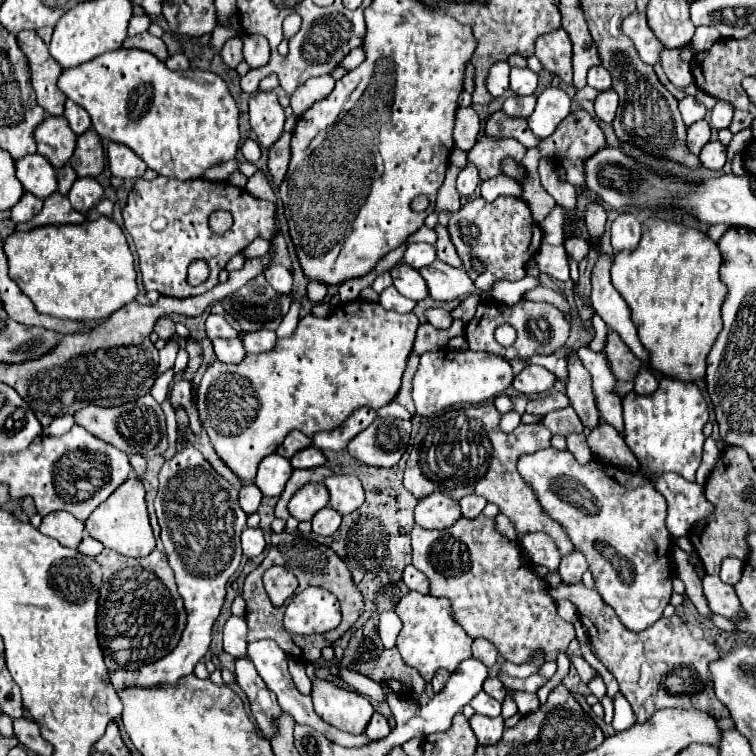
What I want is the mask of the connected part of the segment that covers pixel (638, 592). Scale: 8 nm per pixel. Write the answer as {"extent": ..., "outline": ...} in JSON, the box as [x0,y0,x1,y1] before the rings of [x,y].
{"extent":[519,448,673,632],"outline":[[[555,448],[521,456],[519,470],[527,484],[537,492],[537,498],[545,512],[565,528],[575,548],[581,550],[587,558],[589,570],[595,578],[597,592],[617,612],[621,624],[625,624],[625,628],[633,632],[641,632],[649,628],[657,618],[661,618],[673,592],[671,534],[665,526],[667,502],[647,480],[647,476],[641,470],[633,474],[617,466],[605,466],[601,462],[581,466],[573,460],[573,456],[569,456],[567,450],[561,452]]]}

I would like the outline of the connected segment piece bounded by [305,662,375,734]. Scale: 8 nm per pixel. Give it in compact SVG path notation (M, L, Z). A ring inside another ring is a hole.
M311 663L305 664L306 673L311 678L311 698L315 712L329 722L331 726L343 730L343 732L353 732L353 734L363 734L367 728L367 722L371 720L375 708L373 704L351 690L345 690L329 680L321 680L315 676L315 668Z

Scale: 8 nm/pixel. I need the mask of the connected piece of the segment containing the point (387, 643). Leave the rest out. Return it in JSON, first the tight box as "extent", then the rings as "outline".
{"extent":[379,610,401,648],"outline":[[[389,610],[389,612],[381,612],[381,624],[379,624],[379,638],[381,638],[381,644],[383,648],[393,648],[395,646],[395,638],[397,634],[401,632],[401,620],[399,616]]]}

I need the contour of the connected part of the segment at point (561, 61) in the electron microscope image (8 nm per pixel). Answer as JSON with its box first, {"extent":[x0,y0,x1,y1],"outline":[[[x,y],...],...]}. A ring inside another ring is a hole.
{"extent":[535,28,571,84],"outline":[[[563,28],[541,34],[535,42],[535,56],[543,62],[543,68],[571,84],[571,40]]]}

